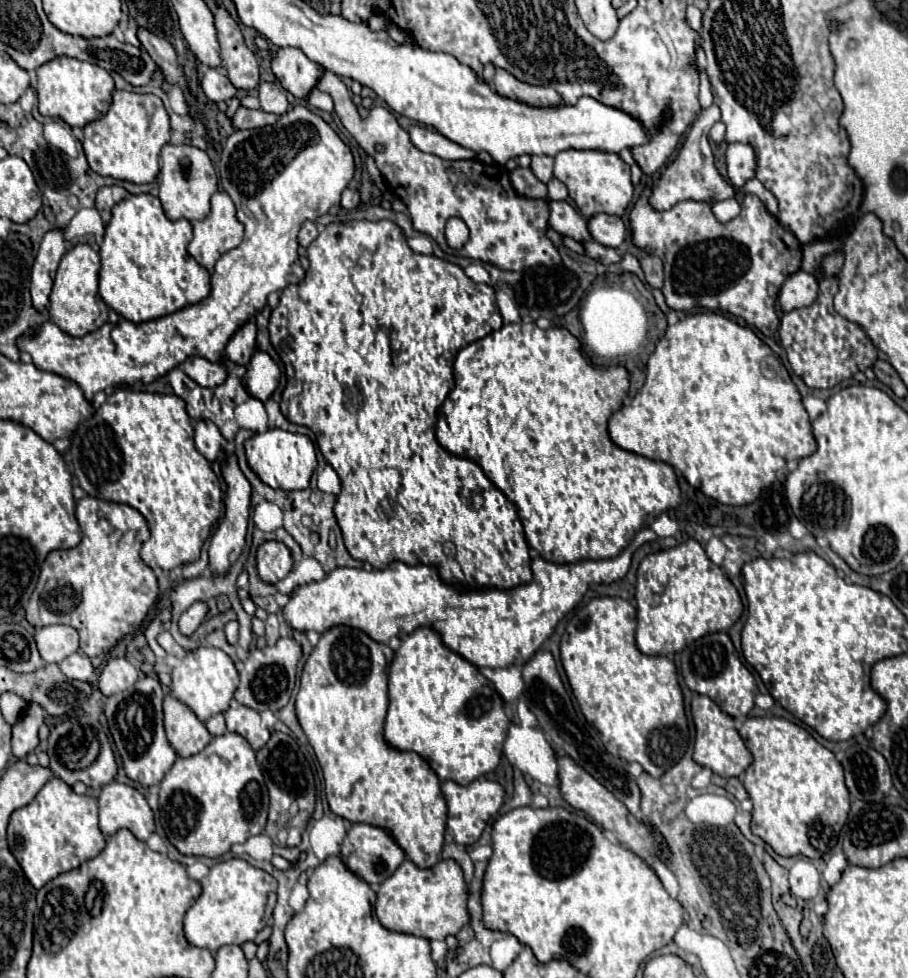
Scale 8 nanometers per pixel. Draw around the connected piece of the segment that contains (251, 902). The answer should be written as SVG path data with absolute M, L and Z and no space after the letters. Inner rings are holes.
M243 859L217 863L211 867L207 877L199 881L199 885L201 897L187 911L183 921L185 937L195 947L215 953L223 945L243 945L245 941L253 941L271 919L271 909L277 897L277 881Z

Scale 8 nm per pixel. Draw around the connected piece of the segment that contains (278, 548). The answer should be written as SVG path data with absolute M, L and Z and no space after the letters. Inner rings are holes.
M265 541L257 547L257 571L265 583L277 583L289 575L293 567L291 551L279 541Z

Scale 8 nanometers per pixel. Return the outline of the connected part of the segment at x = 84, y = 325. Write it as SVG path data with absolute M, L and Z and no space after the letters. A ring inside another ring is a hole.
M79 243L73 249L69 249L59 263L53 291L51 291L49 315L51 315L51 321L71 337L83 337L91 331L97 331L103 323L107 323L109 307L103 303L97 291L99 267L101 267L99 253L85 243Z

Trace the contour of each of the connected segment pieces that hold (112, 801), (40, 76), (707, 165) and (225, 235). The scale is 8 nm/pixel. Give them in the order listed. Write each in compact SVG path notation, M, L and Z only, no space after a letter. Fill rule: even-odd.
M107 783L101 787L99 801L99 829L103 835L113 835L119 829L129 829L139 841L145 841L153 831L153 811L145 797L129 785Z
M55 57L47 63L43 63L39 69L37 69L37 97L39 97L39 113L43 117L59 117L63 119L67 125L71 127L85 127L87 123L103 117L111 105L111 93L115 91L115 85L113 85L113 79L111 75L93 65L93 63L87 63L87 61L79 61L79 59L73 59L73 57Z
M713 103L711 107L703 109L697 117L697 121L691 127L691 133L687 135L677 159L665 167L665 171L661 173L659 181L653 185L651 195L649 195L649 205L653 209L671 209L675 203L683 201L683 199L695 199L695 201L723 201L729 197L735 197L735 191L731 185L727 185L723 181L723 177L719 175L719 171L715 169L715 159L711 153L711 145L709 145L709 129L713 127L713 123L717 123L721 119L719 107Z
M219 191L211 197L209 215L193 223L193 239L187 245L187 253L211 271L223 253L239 245L241 237L243 225L235 219L235 205L227 193Z

